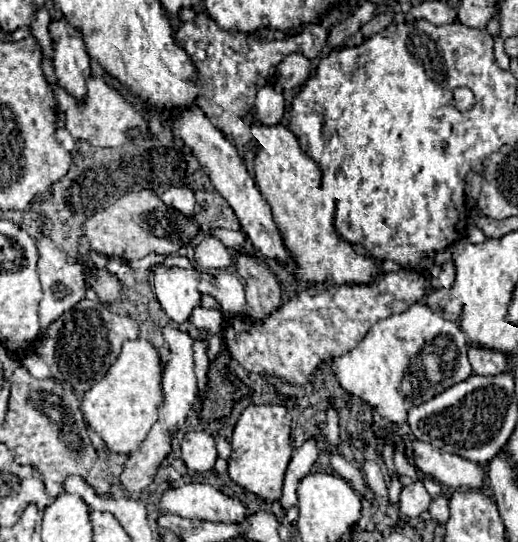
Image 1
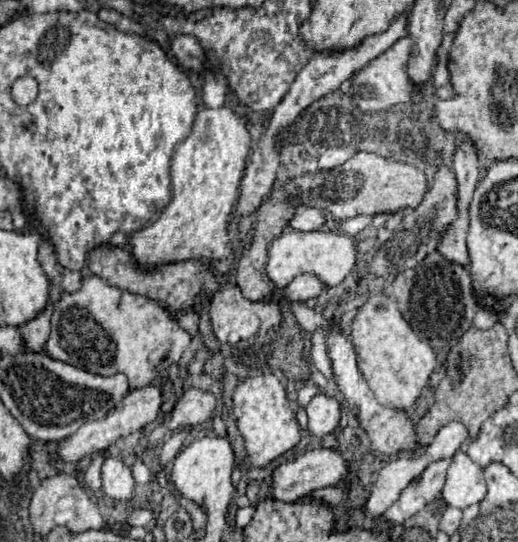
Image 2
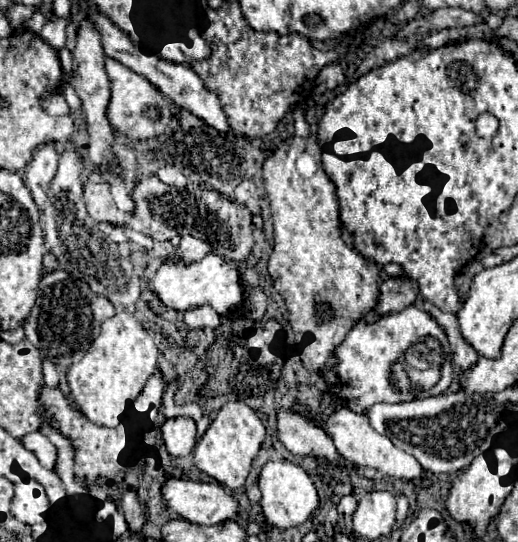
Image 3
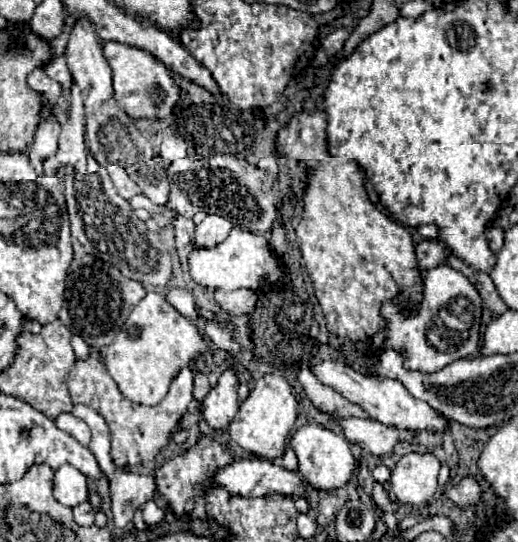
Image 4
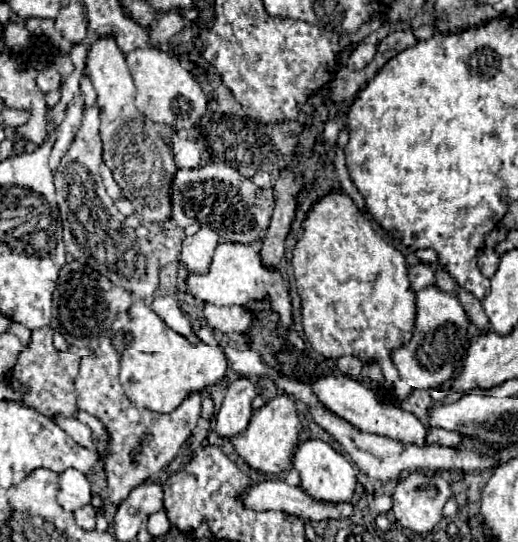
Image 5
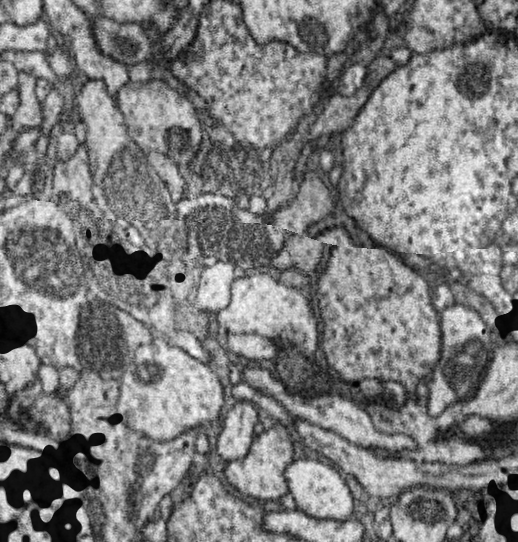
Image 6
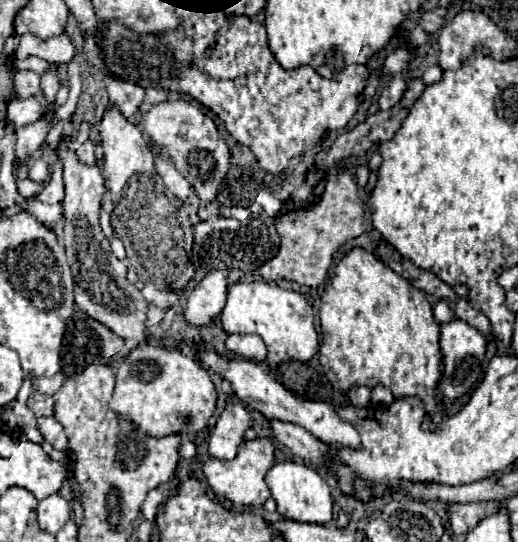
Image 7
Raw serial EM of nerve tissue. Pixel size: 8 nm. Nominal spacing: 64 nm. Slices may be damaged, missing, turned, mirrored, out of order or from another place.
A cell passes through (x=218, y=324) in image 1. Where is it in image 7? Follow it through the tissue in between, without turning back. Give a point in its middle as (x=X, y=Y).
(x=251, y=347)

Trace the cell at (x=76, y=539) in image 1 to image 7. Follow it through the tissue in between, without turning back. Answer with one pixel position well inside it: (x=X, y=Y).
(x=55, y=512)

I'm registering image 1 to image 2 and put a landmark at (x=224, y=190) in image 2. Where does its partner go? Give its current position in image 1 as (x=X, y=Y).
(x=286, y=223)

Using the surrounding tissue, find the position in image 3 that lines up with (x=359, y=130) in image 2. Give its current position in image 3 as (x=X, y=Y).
(x=151, y=149)

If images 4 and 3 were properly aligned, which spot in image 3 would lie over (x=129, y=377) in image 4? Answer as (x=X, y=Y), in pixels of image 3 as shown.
(x=94, y=398)

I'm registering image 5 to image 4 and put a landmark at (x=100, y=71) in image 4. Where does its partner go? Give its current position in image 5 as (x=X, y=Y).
(x=120, y=77)

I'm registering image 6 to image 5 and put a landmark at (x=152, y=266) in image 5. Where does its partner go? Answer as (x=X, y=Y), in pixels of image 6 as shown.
(x=172, y=297)

